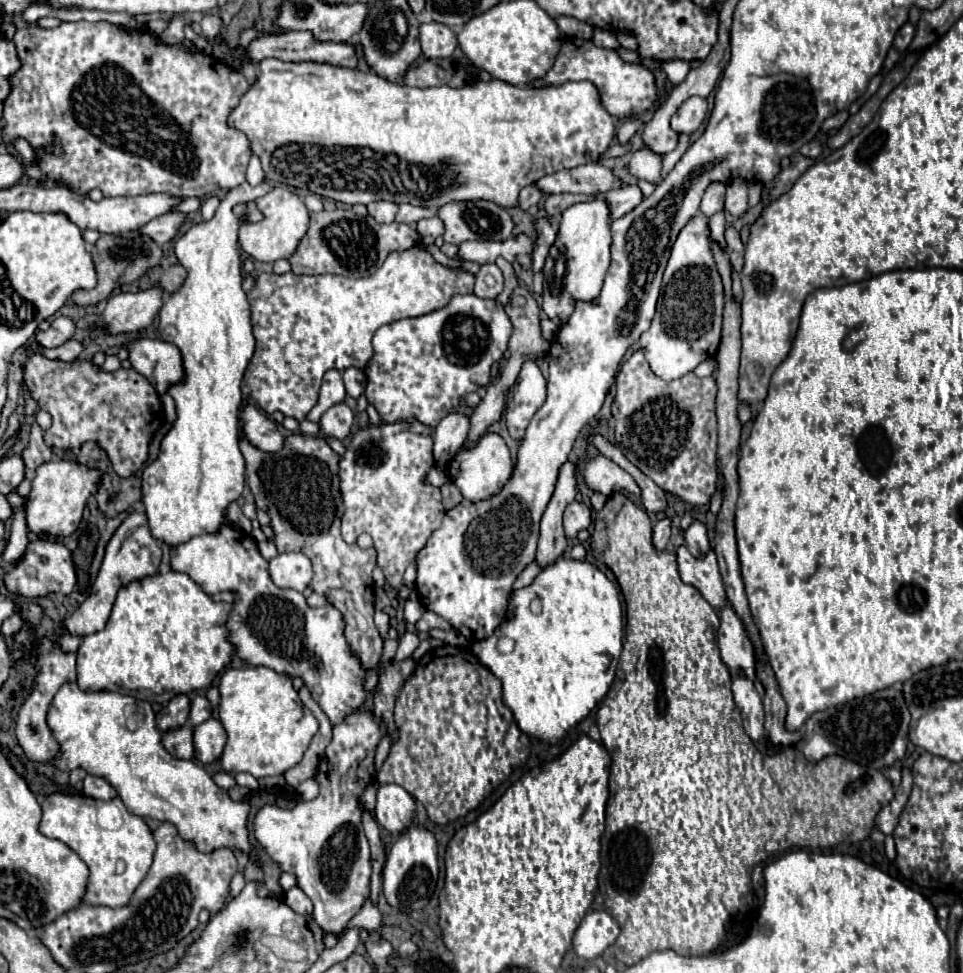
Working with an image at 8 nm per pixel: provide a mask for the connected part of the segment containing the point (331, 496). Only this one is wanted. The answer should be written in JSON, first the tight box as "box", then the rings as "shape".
{"box":[239,434,383,668],"shape":[[[291,434],[285,438],[285,444],[279,452],[261,452],[251,446],[245,438],[239,440],[241,454],[247,464],[247,484],[255,496],[255,502],[261,510],[271,516],[271,528],[275,532],[275,546],[279,552],[303,552],[313,564],[313,580],[309,588],[327,598],[327,604],[335,606],[345,620],[344,636],[347,644],[359,658],[363,658],[363,666],[373,668],[383,650],[383,640],[373,624],[373,580],[371,572],[375,566],[375,550],[363,550],[357,544],[347,544],[341,538],[341,518],[343,518],[343,498],[341,498],[341,480],[339,480],[339,460],[341,456],[331,450],[331,446],[317,436]]]}

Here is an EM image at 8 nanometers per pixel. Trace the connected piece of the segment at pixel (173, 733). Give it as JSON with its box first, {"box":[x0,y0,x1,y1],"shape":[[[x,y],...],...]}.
{"box":[163,728,193,760],"shape":[[[175,728],[175,730],[169,730],[163,734],[163,746],[165,750],[173,756],[173,758],[179,758],[179,760],[193,760],[193,732],[191,728]]]}

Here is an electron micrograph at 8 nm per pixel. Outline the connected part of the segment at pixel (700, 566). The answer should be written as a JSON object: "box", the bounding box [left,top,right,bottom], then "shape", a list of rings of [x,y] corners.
{"box":[677,546,729,610],"shape":[[[681,546],[677,548],[677,564],[679,574],[695,574],[695,588],[715,610],[721,610],[729,604],[713,550],[701,558],[695,558],[685,546]]]}

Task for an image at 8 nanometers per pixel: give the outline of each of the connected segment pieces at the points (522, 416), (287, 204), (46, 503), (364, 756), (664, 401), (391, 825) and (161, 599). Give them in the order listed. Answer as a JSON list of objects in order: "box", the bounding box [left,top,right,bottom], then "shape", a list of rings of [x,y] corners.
[{"box":[505,360,547,440],"shape":[[[527,360],[519,372],[515,386],[509,390],[505,418],[511,438],[521,440],[535,412],[545,404],[547,382],[533,360]]]},{"box":[239,186,309,262],"shape":[[[275,186],[269,194],[259,198],[257,206],[265,214],[265,218],[263,222],[257,222],[257,224],[243,222],[243,226],[239,228],[239,244],[243,252],[247,252],[259,262],[275,262],[281,258],[291,258],[301,238],[309,230],[309,212],[305,208],[305,202],[295,192]]]},{"box":[27,460,103,536],"shape":[[[49,460],[37,468],[31,494],[27,496],[27,526],[35,534],[71,536],[83,516],[83,508],[91,494],[99,490],[103,472],[99,468],[85,468],[73,460]]]},{"box":[255,710,381,938],"shape":[[[355,710],[341,724],[333,726],[333,740],[315,774],[319,796],[311,802],[299,802],[291,810],[263,806],[255,816],[255,838],[259,844],[285,872],[297,876],[297,886],[315,904],[315,922],[325,934],[337,938],[345,934],[349,920],[369,898],[371,854],[361,826],[359,796],[373,778],[373,754],[379,742],[381,732],[371,710]]]},{"box":[615,350,717,506],"shape":[[[637,350],[619,370],[615,394],[615,440],[621,452],[659,488],[677,494],[693,506],[703,506],[711,500],[717,488],[717,416],[715,416],[715,378],[697,378],[693,372],[665,382],[655,376],[645,360],[643,352]]]},{"box":[375,784,415,834],"shape":[[[385,784],[377,790],[375,820],[391,834],[401,834],[415,816],[415,800],[397,784]]]},{"box":[77,570,235,704],"shape":[[[171,570],[135,580],[119,590],[107,626],[83,638],[77,650],[77,686],[83,692],[119,692],[127,688],[127,692],[141,692],[141,700],[159,704],[167,704],[179,694],[203,690],[235,656],[235,646],[225,626],[229,612],[231,604],[215,602],[187,574]]]}]

